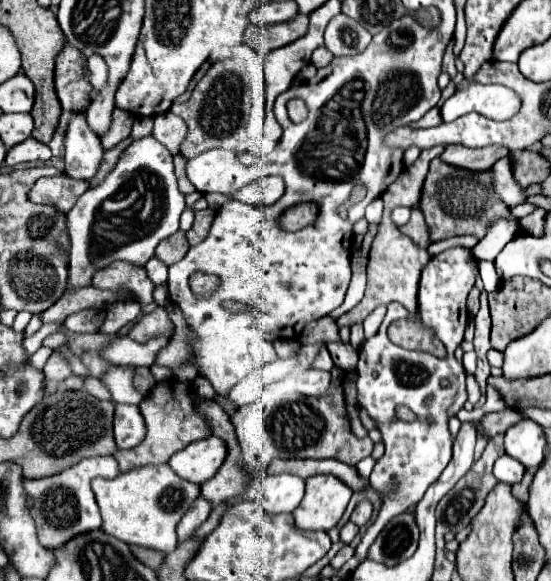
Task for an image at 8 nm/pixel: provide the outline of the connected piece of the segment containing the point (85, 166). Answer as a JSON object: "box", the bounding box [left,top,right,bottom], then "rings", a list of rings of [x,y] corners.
{"box":[66,114,104,180],"rings":[[[72,114],[66,130],[66,174],[76,180],[92,178],[104,160],[100,138],[86,126],[84,114]]]}

